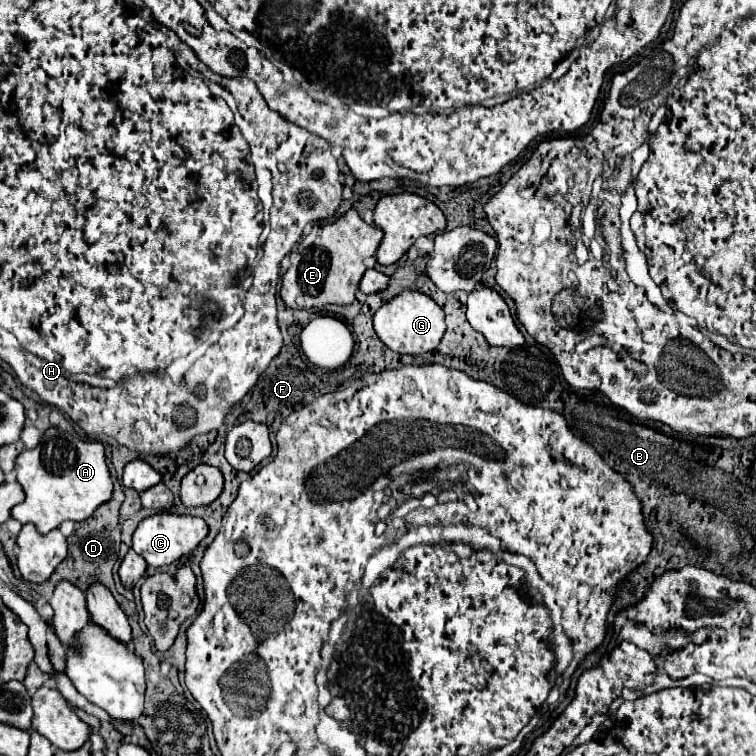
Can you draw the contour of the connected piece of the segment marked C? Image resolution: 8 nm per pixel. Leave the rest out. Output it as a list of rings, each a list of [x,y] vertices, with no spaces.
[[[159,512],[159,514],[153,514],[153,516],[139,522],[139,526],[137,526],[135,534],[133,534],[133,550],[139,556],[143,556],[149,566],[159,568],[159,566],[165,566],[165,564],[173,564],[181,556],[195,550],[195,546],[205,536],[207,536],[207,524],[201,518]]]

